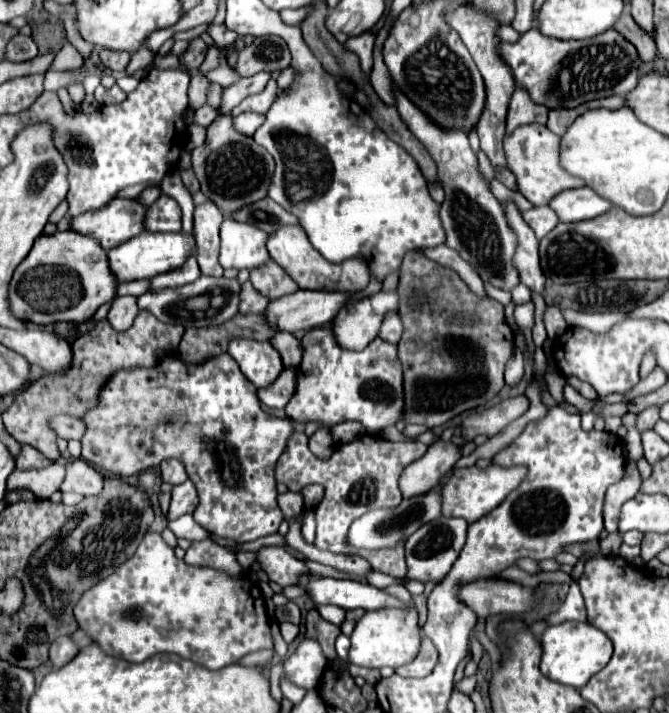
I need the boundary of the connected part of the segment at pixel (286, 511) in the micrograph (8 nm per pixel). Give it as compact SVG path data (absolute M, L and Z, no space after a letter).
M287 491L279 494L277 503L279 508L281 508L281 512L283 512L283 516L285 516L287 520L301 516L301 512L303 512L304 509L303 496L301 496L299 492Z

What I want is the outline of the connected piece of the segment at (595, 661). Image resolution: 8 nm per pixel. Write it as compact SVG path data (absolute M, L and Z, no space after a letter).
M563 622L559 626L549 626L543 636L543 658L541 658L541 672L565 686L583 688L591 676L595 676L613 654L613 642L589 622Z

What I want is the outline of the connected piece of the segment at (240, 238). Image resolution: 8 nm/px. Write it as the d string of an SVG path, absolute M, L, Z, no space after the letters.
M225 218L221 224L221 256L223 268L255 268L263 264L267 254L267 234L247 222Z

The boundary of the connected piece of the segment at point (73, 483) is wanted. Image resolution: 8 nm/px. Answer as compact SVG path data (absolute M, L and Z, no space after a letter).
M73 460L67 464L67 476L61 484L63 492L75 492L81 496L93 496L103 490L103 474L99 474L85 460Z

